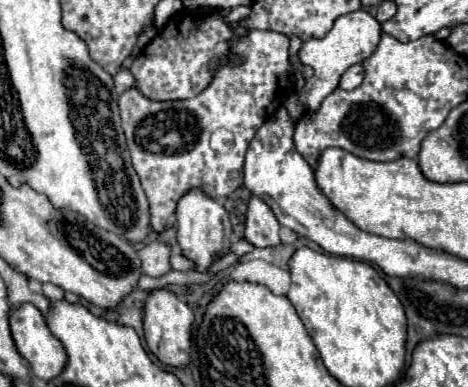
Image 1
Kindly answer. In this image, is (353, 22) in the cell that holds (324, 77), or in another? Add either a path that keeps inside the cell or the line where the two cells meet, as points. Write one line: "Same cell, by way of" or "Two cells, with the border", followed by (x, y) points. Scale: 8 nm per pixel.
Same cell, by way of (347, 44)

